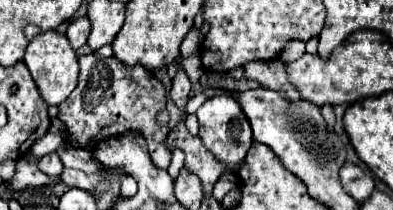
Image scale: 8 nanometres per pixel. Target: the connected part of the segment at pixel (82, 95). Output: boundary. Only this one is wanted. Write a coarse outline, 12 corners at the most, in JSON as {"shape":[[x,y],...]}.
{"shape":[[83,55],[57,115],[75,149],[137,131],[171,163],[161,81],[141,65]]}

